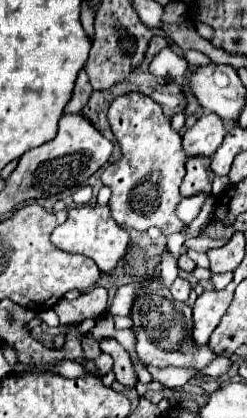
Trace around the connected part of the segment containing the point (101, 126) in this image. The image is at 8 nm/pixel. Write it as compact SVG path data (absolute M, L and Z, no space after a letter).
M126 80L122 84L116 84L104 92L94 92L88 100L88 104L84 106L82 114L88 116L92 120L92 124L104 134L104 136L110 139L114 143L114 150L109 158L109 163L114 163L121 158L121 148L118 145L115 136L113 135L108 122L108 106L112 104L112 100L116 96L120 96L122 92L132 92L132 90L142 90L142 84L138 82L132 82L132 80Z

